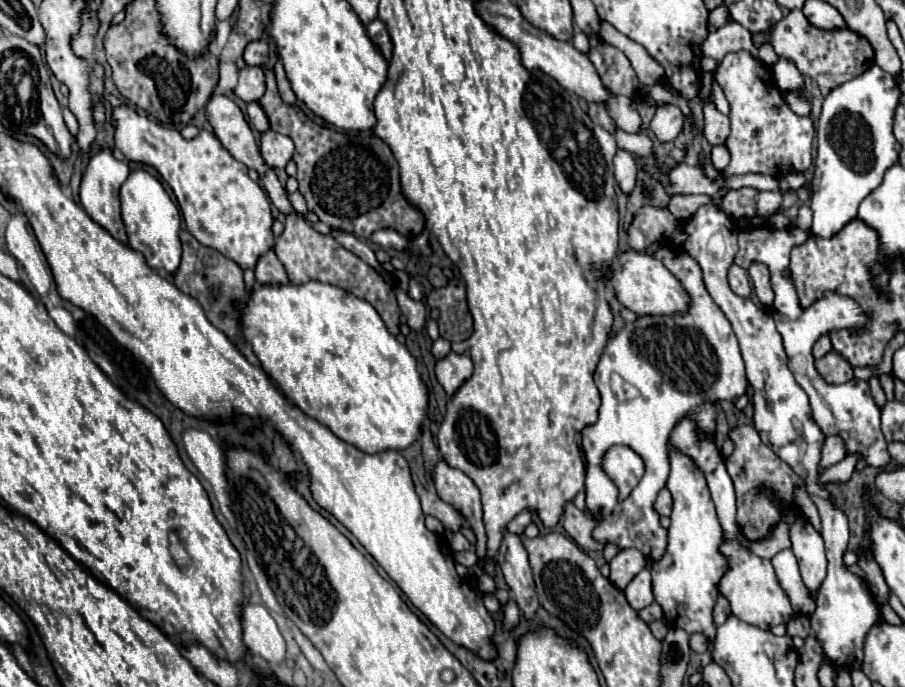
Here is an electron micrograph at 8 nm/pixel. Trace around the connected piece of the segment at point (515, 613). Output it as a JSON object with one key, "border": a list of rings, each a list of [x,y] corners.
{"border":[[[510,598],[508,604],[504,606],[504,628],[506,628],[506,630],[514,628],[514,626],[518,624],[518,616],[520,616],[520,610],[518,610],[516,602]]]}

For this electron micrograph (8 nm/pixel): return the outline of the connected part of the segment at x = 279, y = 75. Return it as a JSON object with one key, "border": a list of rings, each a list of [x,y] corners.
{"border":[[[278,60],[276,66],[274,66],[274,74],[276,74],[276,82],[278,82],[278,90],[280,90],[282,100],[284,100],[286,104],[294,106],[294,104],[296,104],[296,96],[294,96],[294,92],[292,92],[292,88],[290,88],[290,82],[288,82],[288,78],[286,78],[286,74],[284,74],[284,66],[280,64],[280,60]]]}

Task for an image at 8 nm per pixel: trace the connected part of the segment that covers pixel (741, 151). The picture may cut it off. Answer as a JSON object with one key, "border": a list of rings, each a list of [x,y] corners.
{"border":[[[742,52],[742,56],[726,56],[716,70],[716,82],[724,90],[732,108],[732,132],[726,140],[732,160],[722,172],[726,178],[748,172],[784,178],[790,172],[804,172],[812,164],[812,120],[796,116],[788,108],[780,98],[774,76],[768,70],[766,78],[766,66],[760,60],[754,60],[748,52]]]}

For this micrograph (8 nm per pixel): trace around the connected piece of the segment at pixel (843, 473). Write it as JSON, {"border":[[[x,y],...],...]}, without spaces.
{"border":[[[846,456],[842,462],[822,470],[820,474],[820,482],[822,484],[828,484],[828,482],[848,482],[854,468],[856,468],[856,462],[858,462],[858,456]]]}

